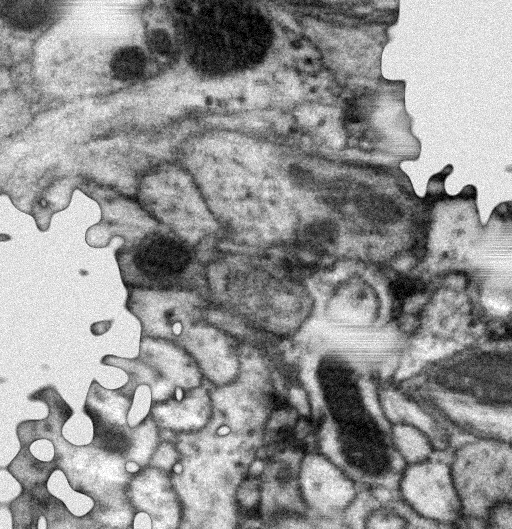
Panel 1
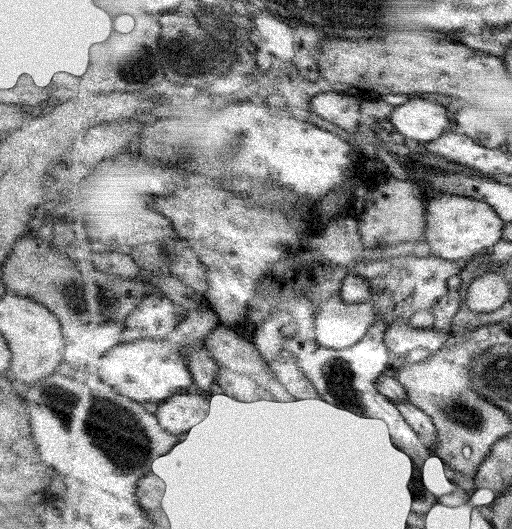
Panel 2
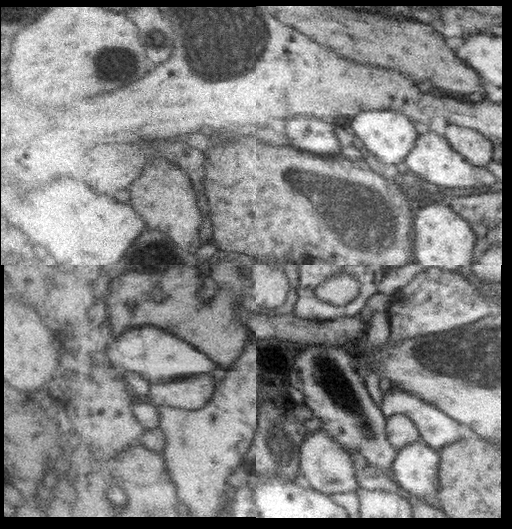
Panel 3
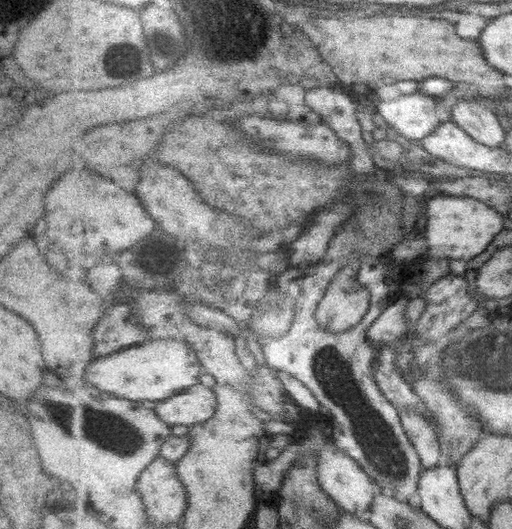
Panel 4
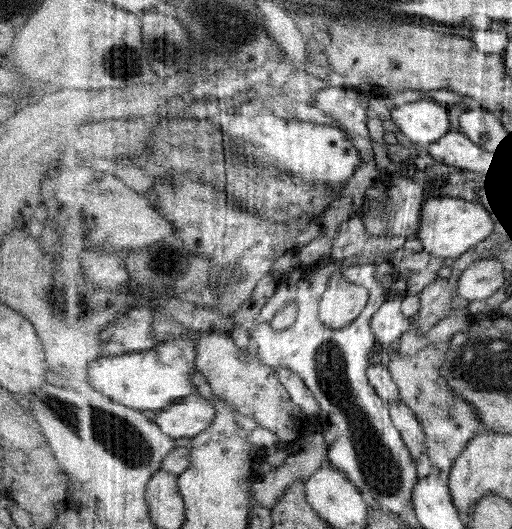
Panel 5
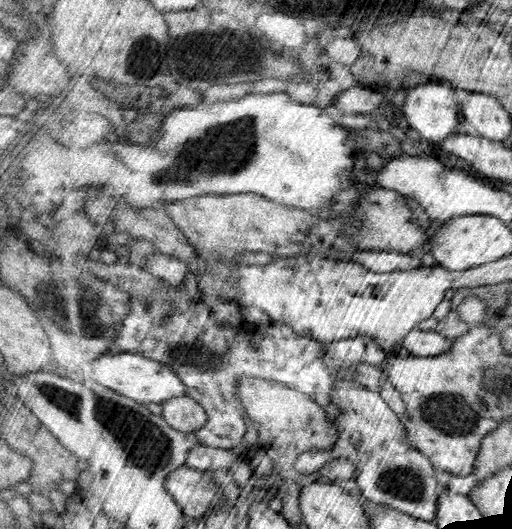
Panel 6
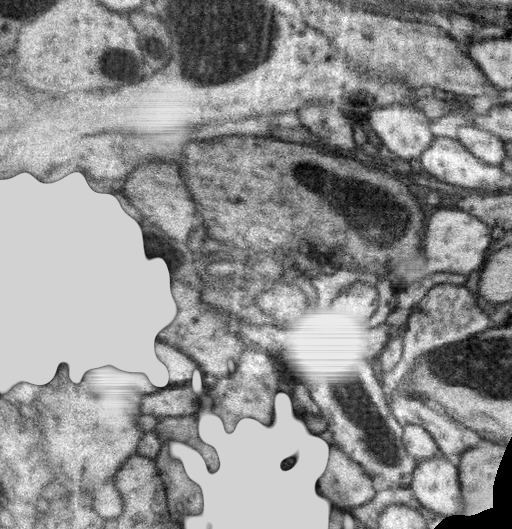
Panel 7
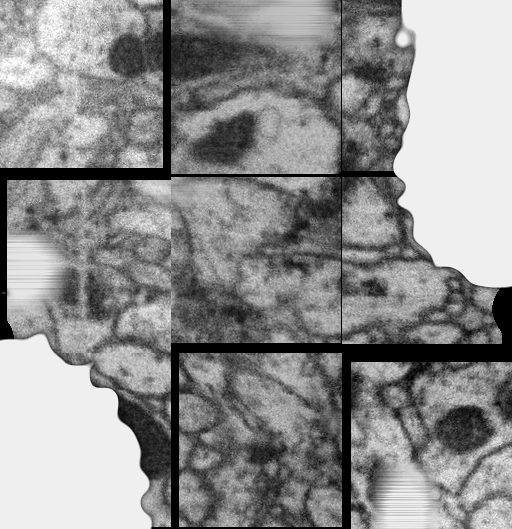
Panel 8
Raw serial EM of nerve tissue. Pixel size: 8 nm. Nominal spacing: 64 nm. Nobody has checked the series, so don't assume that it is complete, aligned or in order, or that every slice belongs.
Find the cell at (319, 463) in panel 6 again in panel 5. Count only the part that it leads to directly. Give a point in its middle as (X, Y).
(361, 434)

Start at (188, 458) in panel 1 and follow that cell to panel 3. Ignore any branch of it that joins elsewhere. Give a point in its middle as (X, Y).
(204, 447)

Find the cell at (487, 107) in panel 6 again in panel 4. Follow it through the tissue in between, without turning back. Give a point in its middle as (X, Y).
(481, 124)

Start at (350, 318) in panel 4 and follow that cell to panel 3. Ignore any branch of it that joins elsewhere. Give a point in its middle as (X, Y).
(342, 290)

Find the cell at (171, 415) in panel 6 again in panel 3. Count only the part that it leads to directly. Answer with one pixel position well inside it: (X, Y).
(192, 394)

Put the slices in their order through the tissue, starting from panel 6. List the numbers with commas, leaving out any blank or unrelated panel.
6, 8, 2, 5, 4, 1, 7, 3

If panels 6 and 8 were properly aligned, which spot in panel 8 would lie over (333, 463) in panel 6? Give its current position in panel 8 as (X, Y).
(337, 468)

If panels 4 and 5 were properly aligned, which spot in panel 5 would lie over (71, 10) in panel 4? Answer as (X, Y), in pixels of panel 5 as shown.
(67, 10)

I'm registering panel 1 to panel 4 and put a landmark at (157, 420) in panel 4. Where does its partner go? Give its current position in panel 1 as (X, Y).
(155, 424)

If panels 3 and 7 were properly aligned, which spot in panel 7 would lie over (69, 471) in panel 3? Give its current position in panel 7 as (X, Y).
(63, 490)

